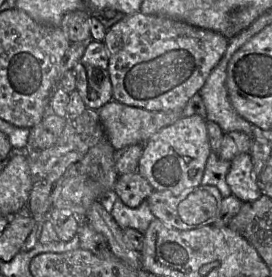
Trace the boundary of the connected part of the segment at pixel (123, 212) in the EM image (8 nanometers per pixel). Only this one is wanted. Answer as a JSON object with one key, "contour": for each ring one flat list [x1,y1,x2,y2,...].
{"contour":[[109,192,100,201,122,230,133,228,144,234,149,224,156,218,147,200,144,200,138,207,130,208,118,198,115,192]]}

